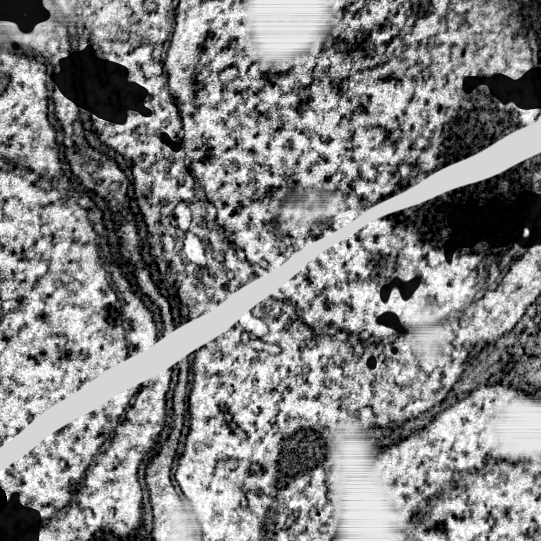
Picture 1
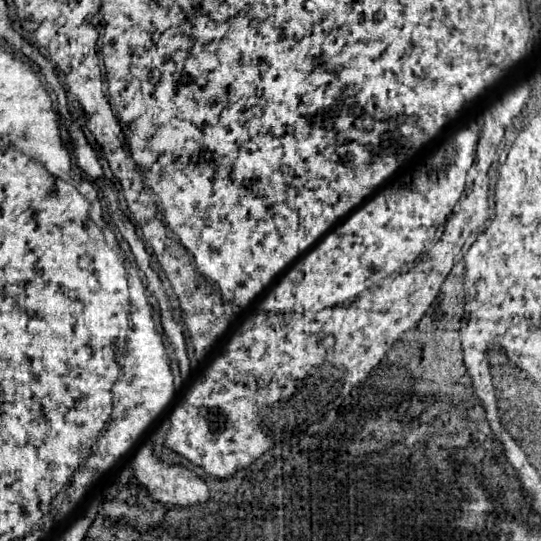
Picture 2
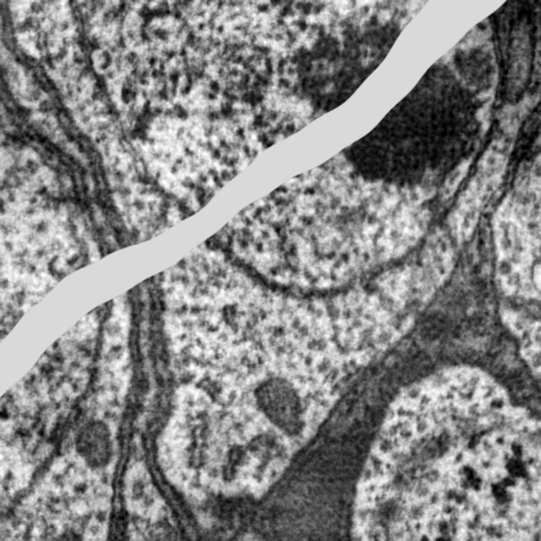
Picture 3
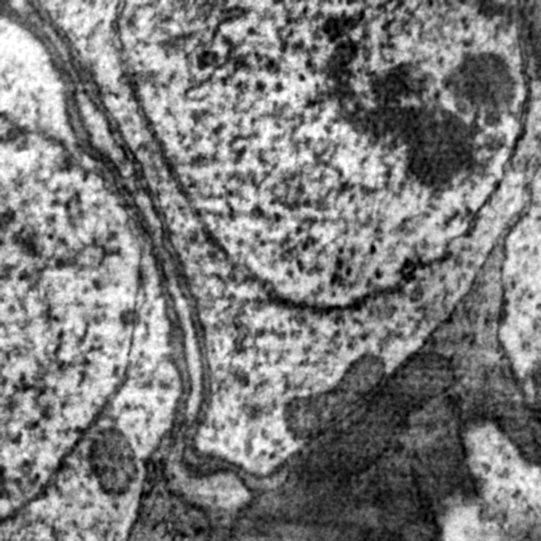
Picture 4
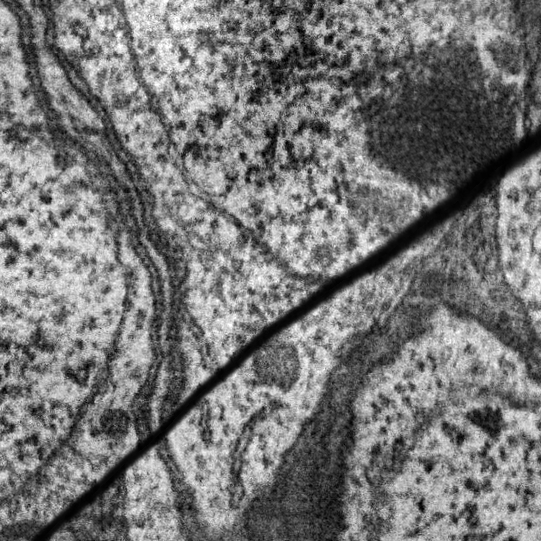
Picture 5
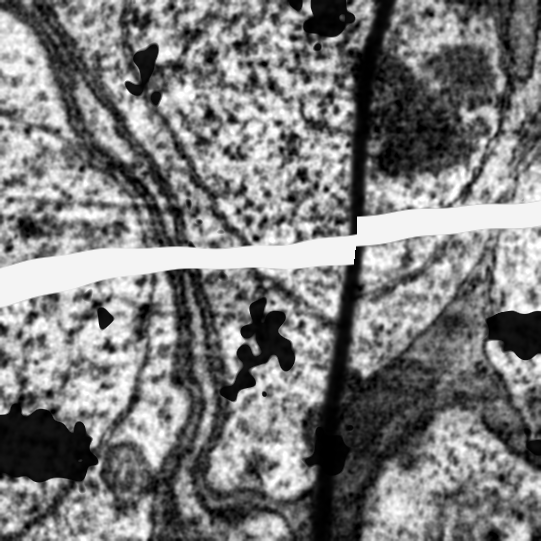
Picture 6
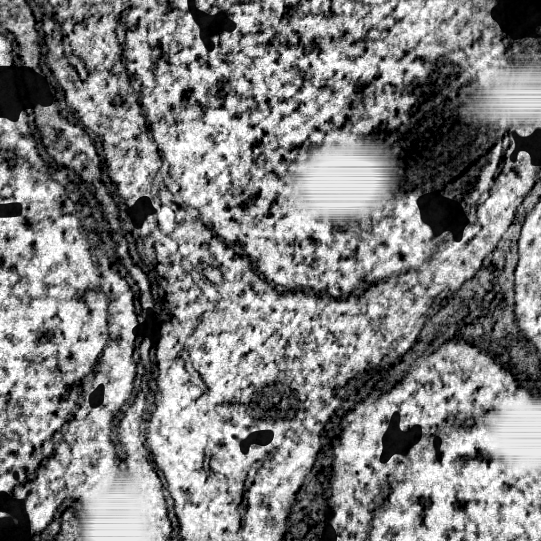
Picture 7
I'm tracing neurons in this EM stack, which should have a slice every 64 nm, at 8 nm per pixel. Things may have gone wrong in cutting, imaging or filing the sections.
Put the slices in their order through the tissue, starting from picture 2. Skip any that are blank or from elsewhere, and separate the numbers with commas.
2, 4, 6, 3, 5, 7, 1

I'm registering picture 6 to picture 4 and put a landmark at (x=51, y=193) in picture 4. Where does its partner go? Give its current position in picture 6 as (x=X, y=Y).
(x=57, y=184)

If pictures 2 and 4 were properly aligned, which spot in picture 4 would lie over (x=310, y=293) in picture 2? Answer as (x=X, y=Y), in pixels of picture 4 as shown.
(x=348, y=286)

